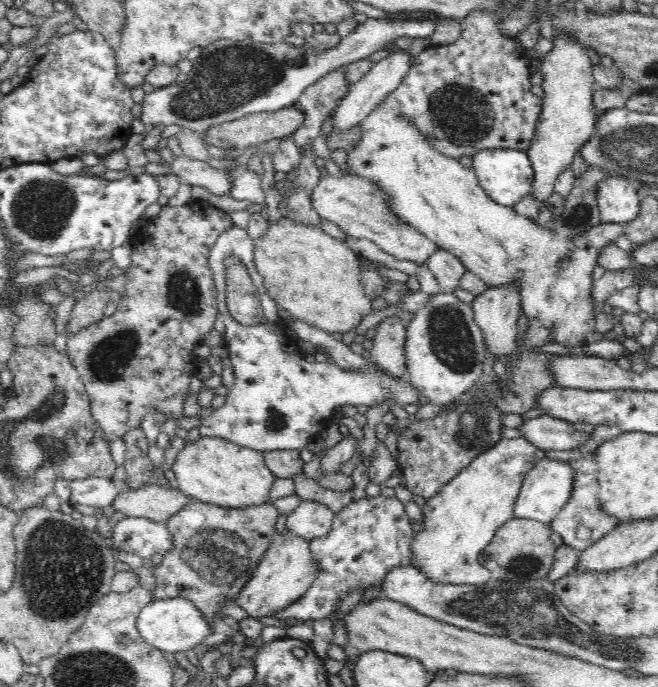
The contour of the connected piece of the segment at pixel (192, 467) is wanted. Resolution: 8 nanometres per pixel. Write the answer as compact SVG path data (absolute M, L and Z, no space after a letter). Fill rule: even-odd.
M203 439L188 442L178 452L172 465L179 491L193 500L218 505L219 507L244 508L260 507L269 502L270 490L276 480L275 476L294 478L302 474L304 460L300 451L258 452L246 447L239 447L224 439Z

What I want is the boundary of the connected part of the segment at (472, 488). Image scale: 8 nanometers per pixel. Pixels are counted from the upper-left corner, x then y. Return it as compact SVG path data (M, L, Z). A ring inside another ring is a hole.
M524 437L500 439L489 449L485 449L458 476L450 480L441 492L426 499L422 506L423 517L421 530L413 542L416 553L416 570L434 583L486 584L491 579L491 572L480 565L480 553L490 544L495 532L506 522L515 518L515 500L522 489L526 473L534 464L545 458L544 451L536 448Z

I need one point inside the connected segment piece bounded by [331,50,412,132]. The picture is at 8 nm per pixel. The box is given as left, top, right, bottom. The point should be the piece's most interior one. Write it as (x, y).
(363, 96)

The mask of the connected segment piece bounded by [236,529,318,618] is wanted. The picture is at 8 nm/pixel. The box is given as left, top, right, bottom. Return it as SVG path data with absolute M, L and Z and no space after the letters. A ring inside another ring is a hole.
M284 529L281 533L275 531L272 546L262 556L253 578L242 588L236 603L254 618L275 616L305 595L316 580L317 571L308 540L292 534L288 529Z

